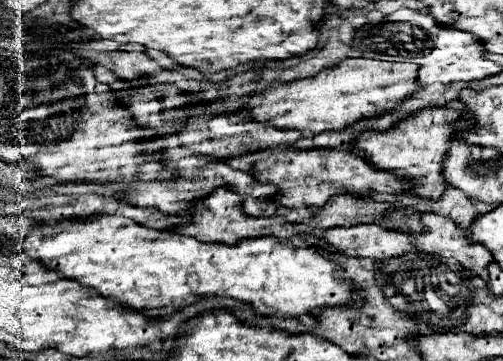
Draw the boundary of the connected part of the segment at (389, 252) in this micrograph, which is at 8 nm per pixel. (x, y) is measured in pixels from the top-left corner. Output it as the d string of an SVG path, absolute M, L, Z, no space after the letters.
M376 225L334 227L326 231L318 231L318 235L348 257L370 257L382 261L382 259L392 259L416 251L416 243L412 235L384 231L382 227Z

